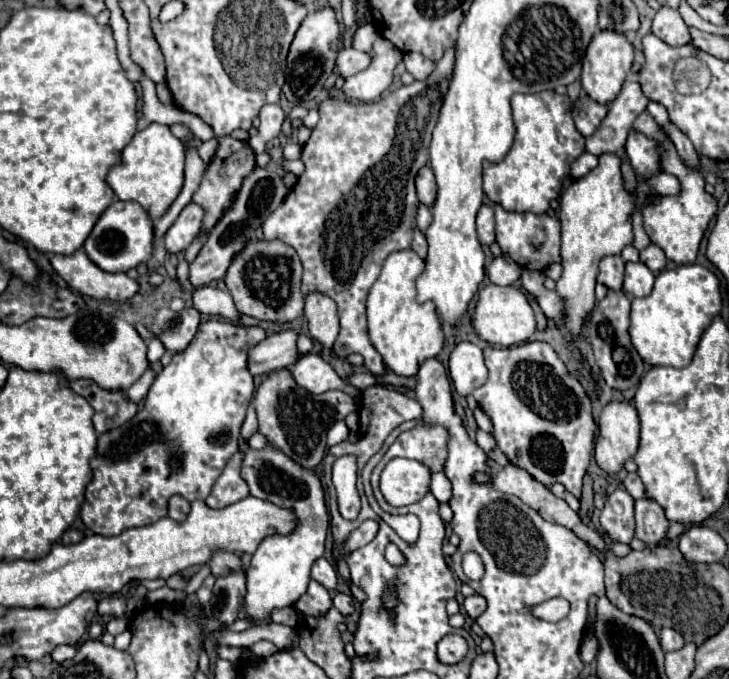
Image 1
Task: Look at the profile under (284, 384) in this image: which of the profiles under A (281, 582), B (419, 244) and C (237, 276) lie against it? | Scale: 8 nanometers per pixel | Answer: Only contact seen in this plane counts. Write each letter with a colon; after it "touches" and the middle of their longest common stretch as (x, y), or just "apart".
A: touches (290, 458)
B: apart
C: apart

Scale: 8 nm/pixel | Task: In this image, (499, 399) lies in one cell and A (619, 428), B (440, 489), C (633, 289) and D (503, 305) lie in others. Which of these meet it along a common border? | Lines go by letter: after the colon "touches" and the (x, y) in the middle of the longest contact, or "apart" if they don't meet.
A: touches (595, 435)
B: apart
C: apart
D: touches (511, 345)

